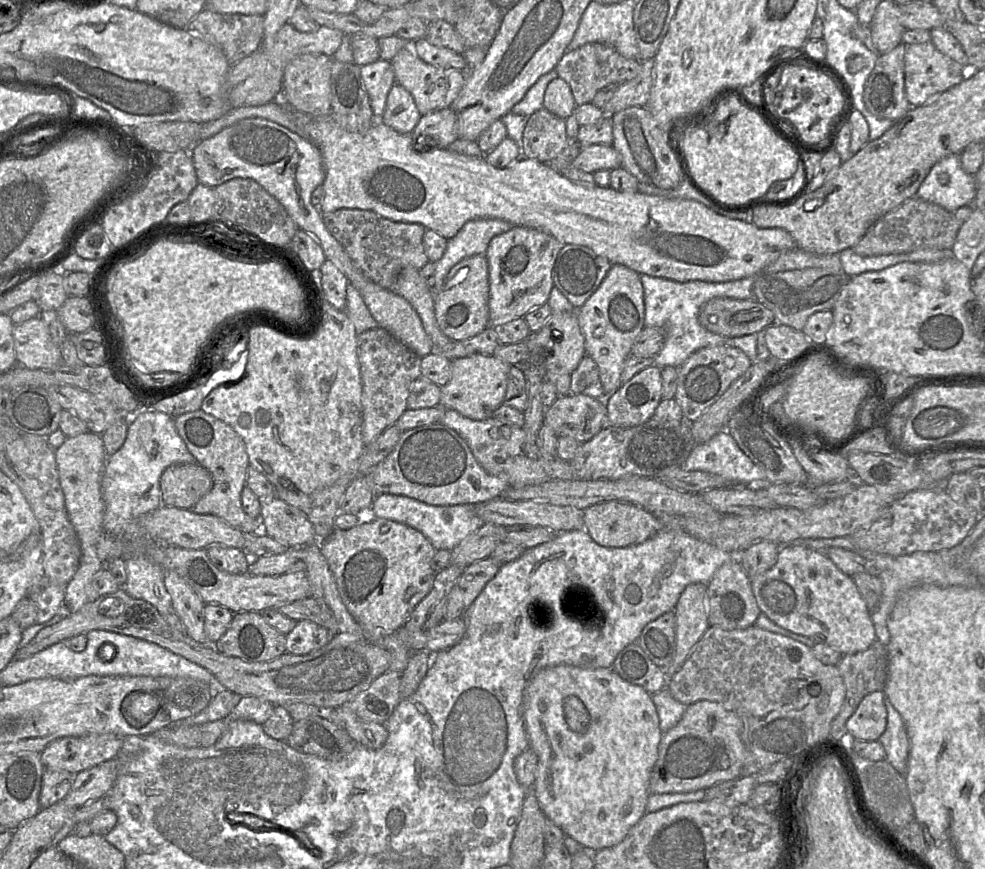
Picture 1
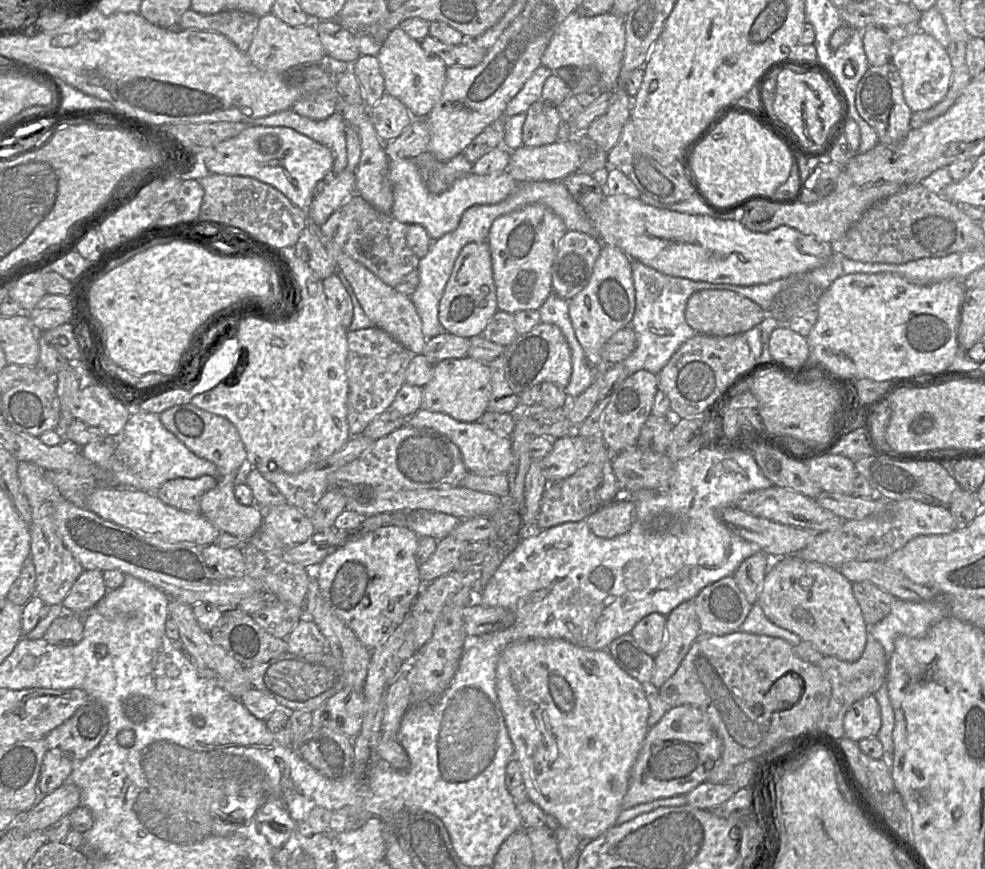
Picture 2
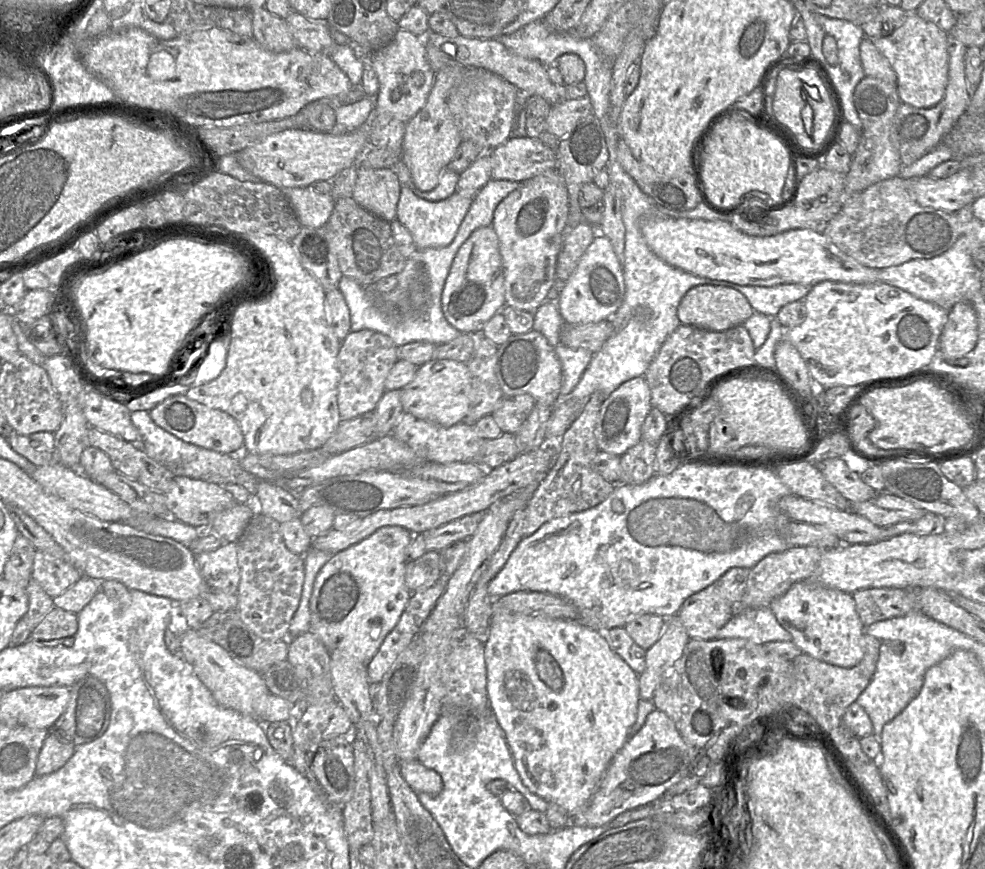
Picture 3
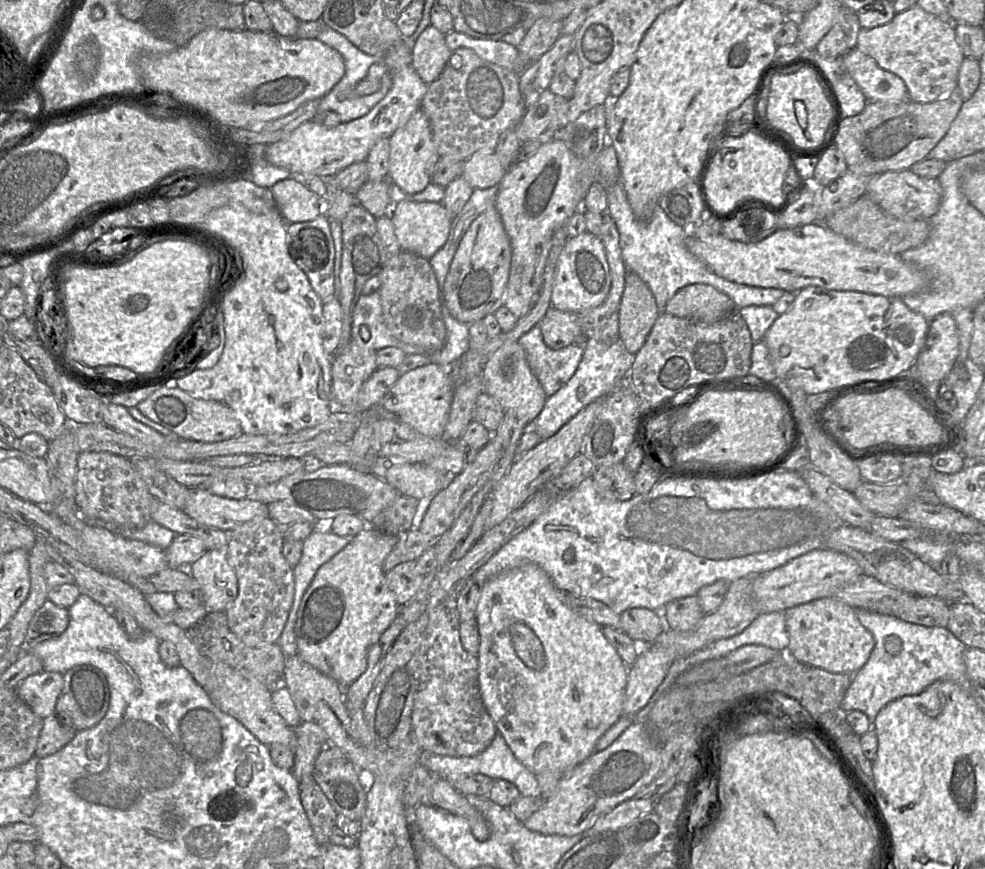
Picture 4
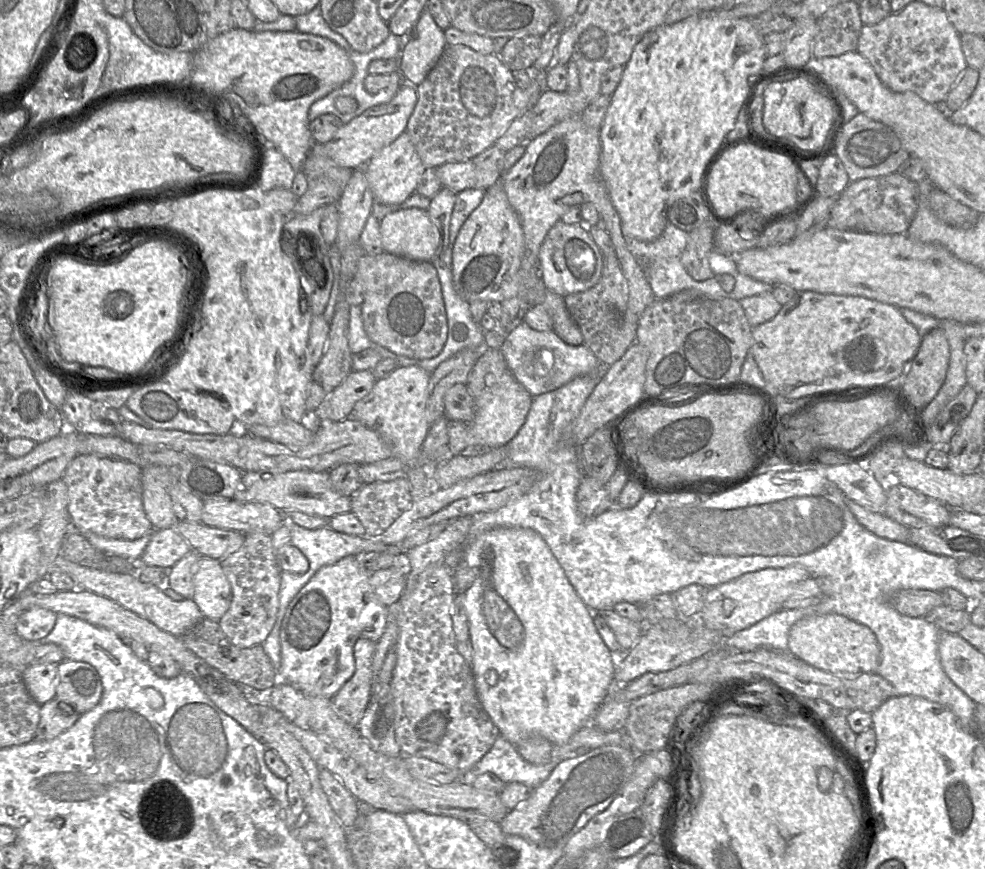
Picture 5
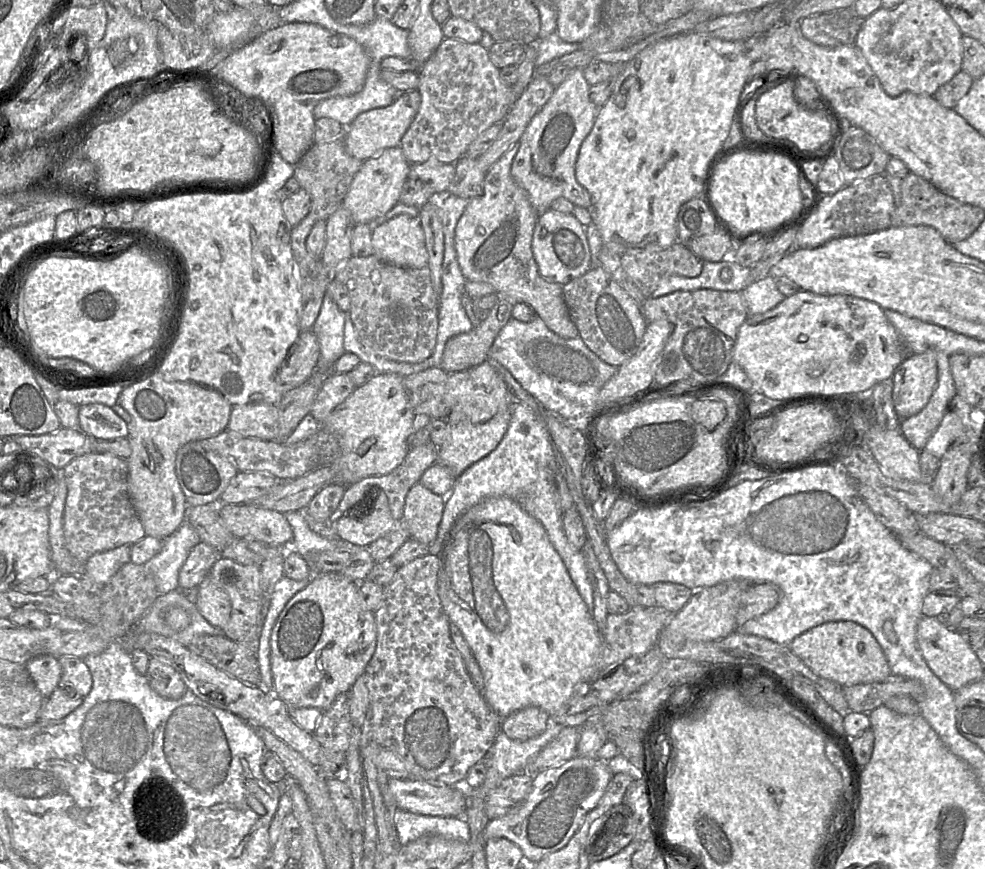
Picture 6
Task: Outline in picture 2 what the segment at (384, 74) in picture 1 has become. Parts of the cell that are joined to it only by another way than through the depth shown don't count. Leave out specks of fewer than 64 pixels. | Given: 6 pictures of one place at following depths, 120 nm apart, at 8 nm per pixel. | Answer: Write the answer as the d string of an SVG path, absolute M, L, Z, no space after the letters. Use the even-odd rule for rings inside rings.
M370 55L360 56L353 63L352 71L360 83L363 102L368 108L373 108L386 93L378 59Z

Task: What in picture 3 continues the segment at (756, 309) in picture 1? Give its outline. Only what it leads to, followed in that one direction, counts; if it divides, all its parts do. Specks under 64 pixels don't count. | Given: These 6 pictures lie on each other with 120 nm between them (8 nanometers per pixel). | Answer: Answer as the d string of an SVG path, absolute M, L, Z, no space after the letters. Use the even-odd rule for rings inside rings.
M706 284L689 289L677 308L677 317L681 324L715 332L742 325L753 313L752 306L739 291L725 286Z

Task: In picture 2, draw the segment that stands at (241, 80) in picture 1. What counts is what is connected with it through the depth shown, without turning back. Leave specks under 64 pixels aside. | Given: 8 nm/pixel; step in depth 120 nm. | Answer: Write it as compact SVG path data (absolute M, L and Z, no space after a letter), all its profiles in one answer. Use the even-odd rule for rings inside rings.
M273 13L259 17L258 27L246 52L258 68L286 72L298 65L321 63L321 60L327 57L313 22L303 26L291 26Z

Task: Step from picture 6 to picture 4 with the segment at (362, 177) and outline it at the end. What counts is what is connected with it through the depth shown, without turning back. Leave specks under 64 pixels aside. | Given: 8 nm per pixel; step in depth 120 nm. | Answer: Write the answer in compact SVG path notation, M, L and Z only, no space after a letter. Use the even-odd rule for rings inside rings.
M419 107L408 122L389 137L390 156L387 179L396 184L404 192L414 194L422 191L431 183L436 163L440 159L434 142L430 122Z

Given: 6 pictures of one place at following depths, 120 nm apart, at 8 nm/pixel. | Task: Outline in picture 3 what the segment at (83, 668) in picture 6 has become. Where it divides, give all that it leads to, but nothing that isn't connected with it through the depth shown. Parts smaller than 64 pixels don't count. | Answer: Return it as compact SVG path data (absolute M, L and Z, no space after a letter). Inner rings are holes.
M86 675L67 688L70 691L69 703L54 724L52 731L75 746L98 739L107 730L112 714L111 697L107 687L98 678Z

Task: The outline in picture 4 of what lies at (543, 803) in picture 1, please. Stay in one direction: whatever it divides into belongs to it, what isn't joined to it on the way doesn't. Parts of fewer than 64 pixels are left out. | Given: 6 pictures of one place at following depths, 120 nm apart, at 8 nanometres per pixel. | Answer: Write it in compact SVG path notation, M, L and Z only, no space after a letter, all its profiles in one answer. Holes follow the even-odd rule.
M525 563L502 571L488 579L481 588L476 608L476 620L480 635L478 657L478 683L484 706L493 720L497 732L504 738L515 757L532 773L544 770L560 771L564 775L595 752L599 738L623 715L623 702L628 679L628 666L615 647L607 640L602 627L577 614L560 598L560 590L549 575L537 564Z

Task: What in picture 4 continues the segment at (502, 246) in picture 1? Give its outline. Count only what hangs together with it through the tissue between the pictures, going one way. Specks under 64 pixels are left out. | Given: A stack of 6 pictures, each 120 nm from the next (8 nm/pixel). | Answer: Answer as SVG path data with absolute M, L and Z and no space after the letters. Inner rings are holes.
M554 138L542 143L539 149L527 158L520 158L500 181L495 207L500 214L504 229L510 239L512 256L510 273L506 287L504 305L517 317L522 316L539 289L545 269L551 240L555 229L576 212L580 211L585 197L593 183L599 183L607 192L611 186L620 182L620 168L616 151L611 145L605 145L598 155L586 159L578 158L564 141Z

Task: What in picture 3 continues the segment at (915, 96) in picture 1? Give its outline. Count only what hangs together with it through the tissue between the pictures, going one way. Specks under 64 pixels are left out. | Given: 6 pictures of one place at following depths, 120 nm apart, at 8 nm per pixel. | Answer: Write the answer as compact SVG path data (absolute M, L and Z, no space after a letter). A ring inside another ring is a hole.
M908 13L904 23L885 37L870 38L888 60L897 75L897 90L901 103L916 108L931 108L944 97L948 84L948 34L932 22Z

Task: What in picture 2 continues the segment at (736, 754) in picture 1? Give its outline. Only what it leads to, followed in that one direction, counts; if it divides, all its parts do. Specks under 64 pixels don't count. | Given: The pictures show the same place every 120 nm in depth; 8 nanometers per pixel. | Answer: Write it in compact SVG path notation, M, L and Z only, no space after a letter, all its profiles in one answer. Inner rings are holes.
M692 705L670 708L657 724L649 728L632 767L622 808L630 809L660 798L686 795L706 781L721 753L722 743L700 709Z

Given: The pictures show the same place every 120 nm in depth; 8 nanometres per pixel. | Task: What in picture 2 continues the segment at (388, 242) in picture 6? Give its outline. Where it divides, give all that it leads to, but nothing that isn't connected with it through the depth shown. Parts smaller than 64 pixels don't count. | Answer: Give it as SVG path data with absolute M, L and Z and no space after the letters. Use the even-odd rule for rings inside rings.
M413 159L389 161L388 180L392 186L394 198L390 215L401 223L421 225L433 241L454 231L462 215L470 207L497 204L511 195L519 184L507 171L486 176L470 173L458 179L445 192L435 195L427 189Z

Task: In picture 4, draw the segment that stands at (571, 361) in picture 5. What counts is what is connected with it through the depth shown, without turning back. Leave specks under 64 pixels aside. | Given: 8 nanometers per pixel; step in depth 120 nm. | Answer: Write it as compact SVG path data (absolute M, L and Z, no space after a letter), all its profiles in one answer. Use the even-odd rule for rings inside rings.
M538 324L517 341L524 349L529 368L547 397L555 394L569 381L584 354L581 344L571 344L558 350L549 348Z

